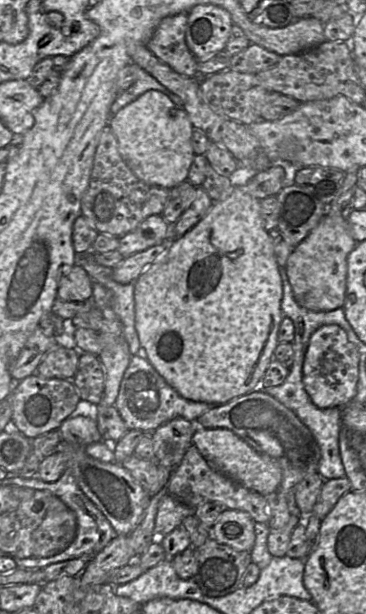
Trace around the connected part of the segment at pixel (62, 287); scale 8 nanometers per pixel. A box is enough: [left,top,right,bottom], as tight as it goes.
[57,263,93,301]

